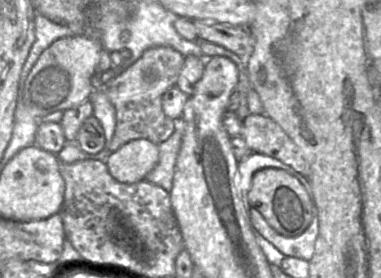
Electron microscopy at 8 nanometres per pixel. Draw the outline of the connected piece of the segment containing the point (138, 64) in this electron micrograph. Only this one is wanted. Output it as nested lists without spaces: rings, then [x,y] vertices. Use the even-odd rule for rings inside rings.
[[[153,47],[153,48],[146,50],[142,54],[142,56],[140,58],[138,58],[135,62],[128,65],[126,68],[122,68],[122,70],[113,79],[108,81],[108,83],[105,83],[104,86],[97,87],[97,88],[102,88],[104,90],[109,101],[111,102],[111,104],[115,108],[116,126],[115,126],[115,131],[113,134],[111,144],[109,145],[110,152],[113,152],[113,151],[117,150],[119,147],[121,147],[122,145],[126,144],[127,142],[130,142],[130,141],[136,140],[136,139],[145,139],[145,140],[148,140],[154,144],[159,145],[161,142],[165,141],[166,139],[168,139],[172,135],[172,133],[176,129],[176,121],[167,117],[165,115],[165,113],[163,112],[162,97],[168,89],[170,89],[174,86],[176,87],[177,79],[178,79],[179,73],[181,71],[181,68],[183,66],[183,63],[184,63],[184,56],[181,55],[180,53],[178,53],[177,51],[175,51],[169,47]]]

